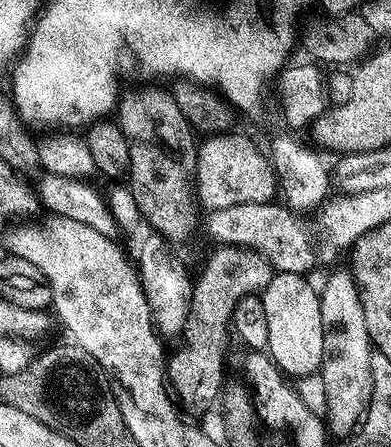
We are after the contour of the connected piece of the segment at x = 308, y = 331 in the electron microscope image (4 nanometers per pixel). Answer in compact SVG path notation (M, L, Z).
M274 274L273 279L260 292L263 310L267 313L267 354L279 370L289 377L316 376L323 361L323 313L321 297L316 286L308 283L305 275Z

